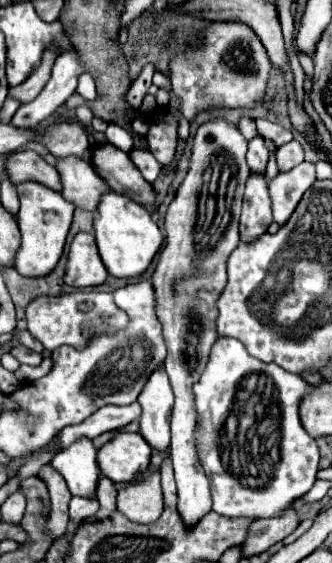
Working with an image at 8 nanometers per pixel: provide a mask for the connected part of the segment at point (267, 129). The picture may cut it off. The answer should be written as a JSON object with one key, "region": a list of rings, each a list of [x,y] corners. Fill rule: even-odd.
{"region":[[[258,119],[256,125],[258,125],[258,133],[262,133],[262,139],[274,143],[274,147],[280,147],[284,141],[292,141],[292,133],[280,125],[274,125],[264,119]]]}

